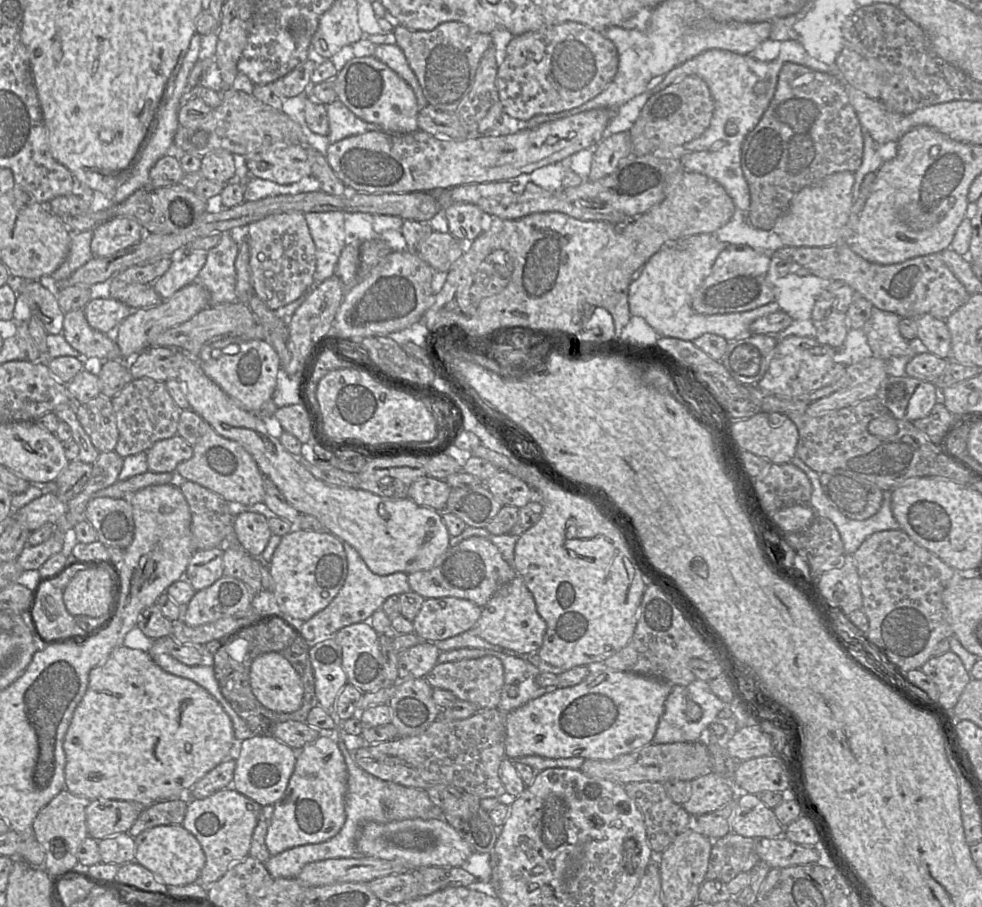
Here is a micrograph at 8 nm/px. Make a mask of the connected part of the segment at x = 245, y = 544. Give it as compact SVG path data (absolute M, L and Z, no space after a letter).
M242 512L237 515L234 530L242 548L255 558L261 556L272 535L268 519L254 512Z

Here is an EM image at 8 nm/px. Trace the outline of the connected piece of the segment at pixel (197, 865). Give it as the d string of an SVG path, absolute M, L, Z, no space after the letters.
M182 824L152 827L135 837L135 861L150 870L162 883L183 886L199 881L206 861L198 840Z

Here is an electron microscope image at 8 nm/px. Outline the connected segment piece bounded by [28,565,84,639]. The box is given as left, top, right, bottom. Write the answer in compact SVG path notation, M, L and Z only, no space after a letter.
M75 565L56 578L39 582L28 613L28 620L39 638L57 639L84 633L63 601L66 586L81 570L82 565Z

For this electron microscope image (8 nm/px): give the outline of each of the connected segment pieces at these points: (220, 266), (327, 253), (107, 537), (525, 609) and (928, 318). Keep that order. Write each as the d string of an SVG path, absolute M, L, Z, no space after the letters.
M223 232L220 242L207 251L205 265L196 281L203 284L210 292L210 305L237 301L235 261L238 251L238 245L229 232Z
M309 212L304 214L315 245L316 270L314 286L336 273L336 267L345 243L345 212Z
M93 498L86 507L84 519L96 530L97 541L107 547L125 549L133 540L134 520L128 499Z
M516 575L500 587L482 607L477 624L477 633L487 642L499 647L505 653L516 655L537 654L543 644L547 625L539 615L532 593L522 576Z
M929 314L914 318L917 337L928 351L943 359L951 356L951 334L945 320L937 319Z

